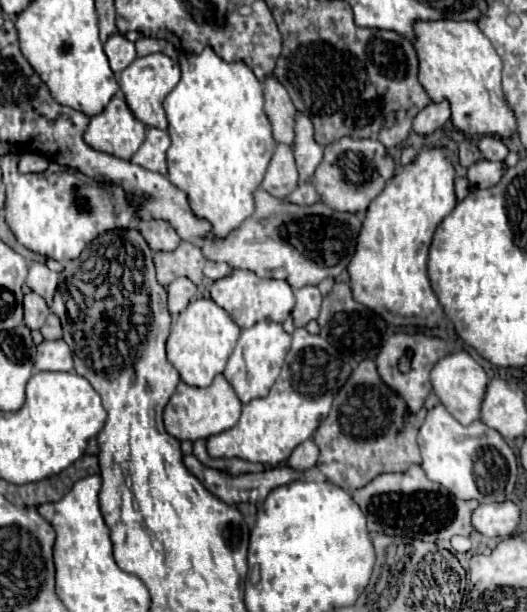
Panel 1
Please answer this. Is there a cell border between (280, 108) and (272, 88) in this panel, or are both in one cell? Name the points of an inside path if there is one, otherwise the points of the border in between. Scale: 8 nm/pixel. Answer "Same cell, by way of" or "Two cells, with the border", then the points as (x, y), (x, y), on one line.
Same cell, by way of (278, 98)

